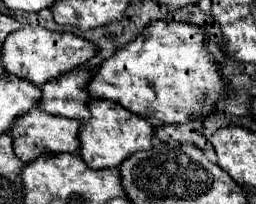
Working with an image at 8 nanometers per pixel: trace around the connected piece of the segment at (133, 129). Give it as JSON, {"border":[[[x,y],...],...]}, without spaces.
{"border":[[[90,100],[88,110],[90,118],[80,126],[80,156],[88,168],[114,168],[134,152],[152,148],[154,126],[146,118],[124,110],[112,100]]]}

